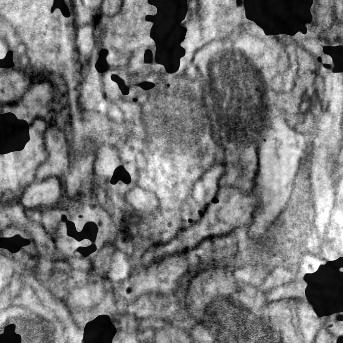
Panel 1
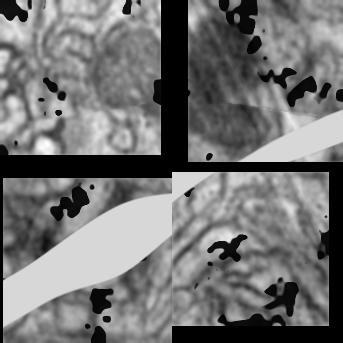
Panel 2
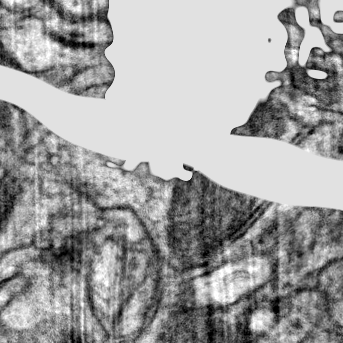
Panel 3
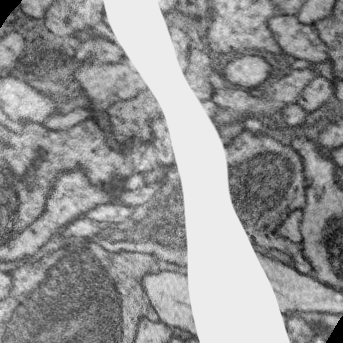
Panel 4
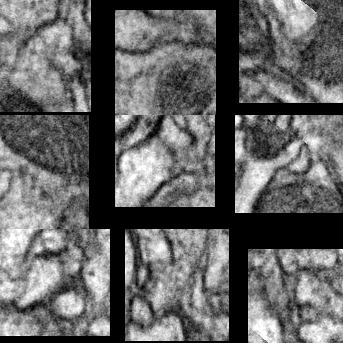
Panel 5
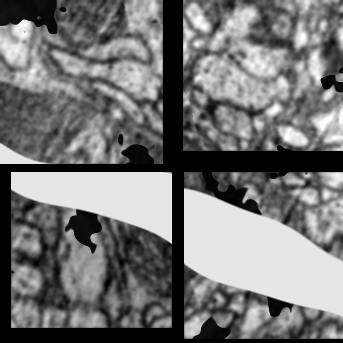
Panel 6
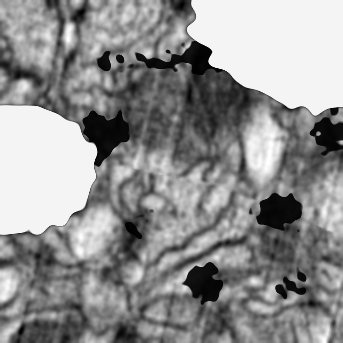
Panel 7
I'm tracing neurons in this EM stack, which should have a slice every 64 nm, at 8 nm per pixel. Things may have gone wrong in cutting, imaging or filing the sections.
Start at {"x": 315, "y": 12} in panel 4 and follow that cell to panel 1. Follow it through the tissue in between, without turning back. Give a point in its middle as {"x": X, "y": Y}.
{"x": 4, "y": 180}

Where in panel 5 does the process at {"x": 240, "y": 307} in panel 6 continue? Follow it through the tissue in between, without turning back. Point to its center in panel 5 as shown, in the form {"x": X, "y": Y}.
{"x": 220, "y": 304}

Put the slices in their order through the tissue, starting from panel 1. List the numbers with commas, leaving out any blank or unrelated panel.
1, 7, 2, 3, 5, 6, 4

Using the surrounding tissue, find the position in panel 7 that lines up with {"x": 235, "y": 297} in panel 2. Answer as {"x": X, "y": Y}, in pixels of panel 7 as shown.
{"x": 245, "y": 310}

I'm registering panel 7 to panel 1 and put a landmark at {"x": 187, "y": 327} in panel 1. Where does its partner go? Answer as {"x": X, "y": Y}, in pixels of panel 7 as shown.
{"x": 202, "y": 332}

